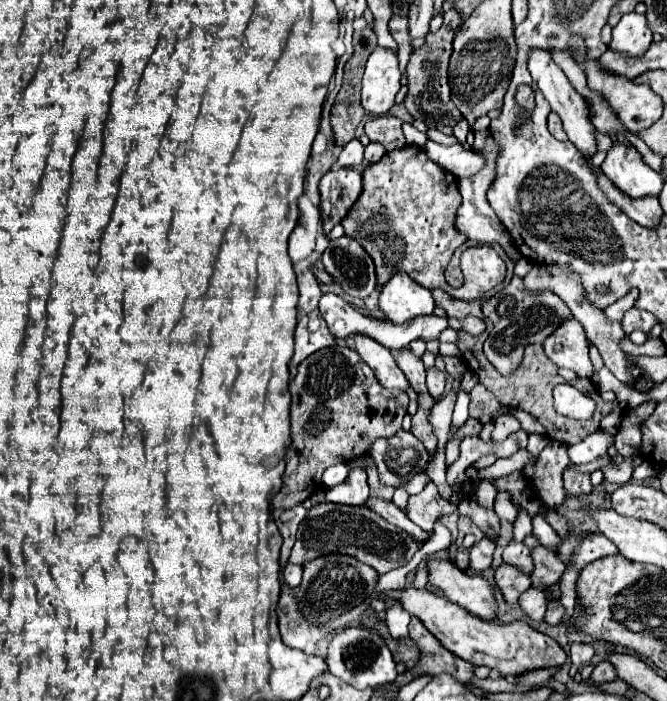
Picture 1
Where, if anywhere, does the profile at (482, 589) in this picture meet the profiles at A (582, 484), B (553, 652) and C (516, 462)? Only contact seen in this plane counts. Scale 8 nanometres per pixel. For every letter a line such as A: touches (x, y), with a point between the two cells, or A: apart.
A: apart
B: touches (464, 608)
C: apart

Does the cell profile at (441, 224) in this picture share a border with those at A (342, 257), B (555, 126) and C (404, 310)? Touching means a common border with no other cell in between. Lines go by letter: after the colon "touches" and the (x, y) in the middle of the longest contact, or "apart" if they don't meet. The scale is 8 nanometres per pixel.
A: touches (367, 253)
B: apart
C: touches (408, 276)

